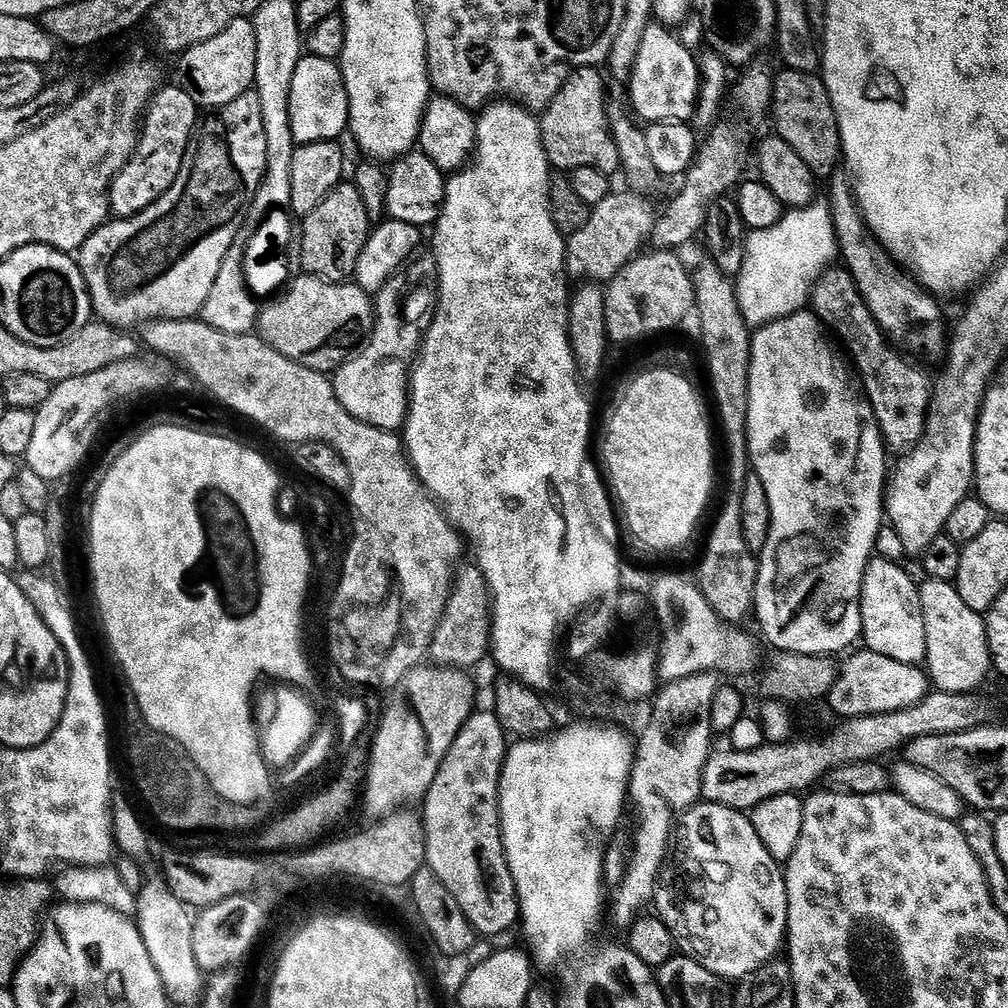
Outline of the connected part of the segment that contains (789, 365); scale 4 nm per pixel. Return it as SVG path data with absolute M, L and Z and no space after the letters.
M801 310L792 316L784 316L755 329L751 337L751 364L749 366L749 414L748 414L748 454L750 468L762 482L769 500L769 537L758 553L758 567L755 573L754 616L760 619L760 628L764 636L780 652L800 652L804 656L832 656L843 648L859 641L862 636L862 618L860 617L860 590L862 578L869 560L873 559L872 547L876 544L876 535L880 532L880 523L884 524L886 468L884 472L884 436L876 421L876 415L867 395L862 391L845 353L828 341L825 325L812 310Z

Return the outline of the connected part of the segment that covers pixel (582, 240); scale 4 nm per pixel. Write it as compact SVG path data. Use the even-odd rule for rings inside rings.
M629 190L613 191L602 202L598 202L588 213L588 221L566 240L566 272L577 276L580 282L607 282L613 280L631 260L635 260L643 240L652 235L652 227L658 221L658 212L652 209L651 199Z

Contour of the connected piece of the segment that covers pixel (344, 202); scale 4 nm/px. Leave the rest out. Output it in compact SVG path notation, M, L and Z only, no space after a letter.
M341 182L329 196L318 202L318 206L314 206L314 210L310 210L310 214L303 216L301 224L304 225L298 228L298 247L301 250L299 267L309 277L325 282L347 281L353 275L370 233L366 206L355 185Z

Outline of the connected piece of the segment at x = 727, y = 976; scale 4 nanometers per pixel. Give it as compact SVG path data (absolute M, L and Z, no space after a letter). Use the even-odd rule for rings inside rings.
M697 802L681 816L684 817L681 820L679 817L678 823L675 825L670 839L668 858L663 872L660 873L660 883L656 885L654 897L655 915L659 916L662 922L666 922L677 949L683 955L696 960L702 966L706 966L706 970L718 974L723 980L729 982L743 981L745 978L760 972L776 956L774 954L779 948L781 951L782 945L785 943L788 926L788 891L784 885L784 872L781 865L770 854L770 850L766 850L766 846L762 846L762 838L758 838L751 819L745 813L738 812L735 808L727 808L721 804Z

